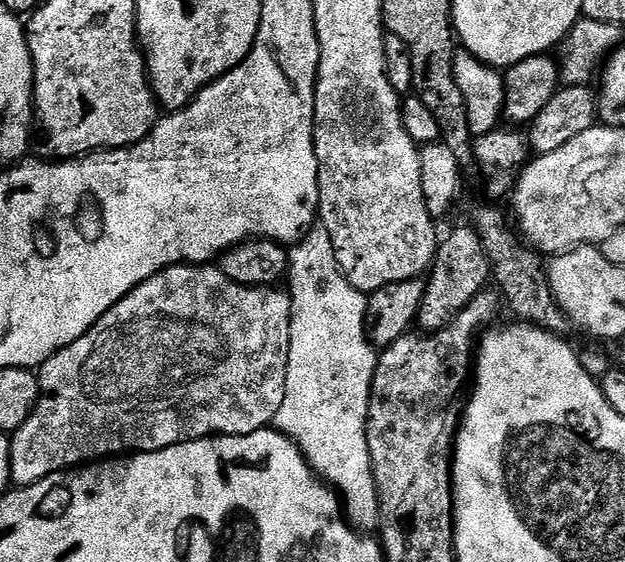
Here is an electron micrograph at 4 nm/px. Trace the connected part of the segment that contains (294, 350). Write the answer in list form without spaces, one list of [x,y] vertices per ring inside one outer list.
[[[321,222],[310,228],[297,243],[290,245],[287,267],[291,280],[289,366],[285,378],[285,402],[281,402],[281,410],[277,410],[273,424],[283,435],[295,441],[316,476],[337,489],[345,505],[346,519],[358,531],[367,534],[376,527],[379,502],[367,445],[367,411],[377,359],[377,349],[367,339],[367,296],[343,277],[333,250],[333,238],[329,238],[329,230],[325,230]]]

